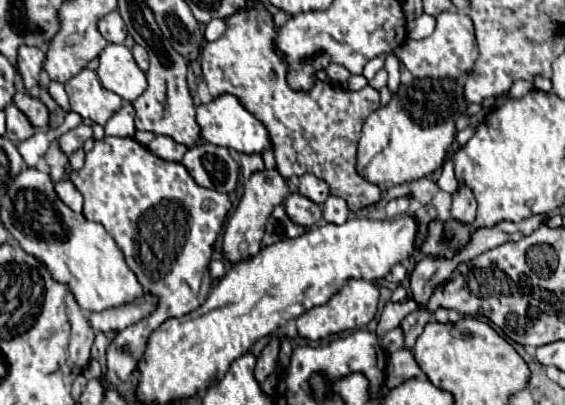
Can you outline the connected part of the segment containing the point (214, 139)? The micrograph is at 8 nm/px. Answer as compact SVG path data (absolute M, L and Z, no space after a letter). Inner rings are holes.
M232 94L218 96L208 106L200 104L196 108L196 122L200 124L200 140L206 144L234 148L240 154L262 154L264 150L272 148L268 128L256 116L252 116Z

